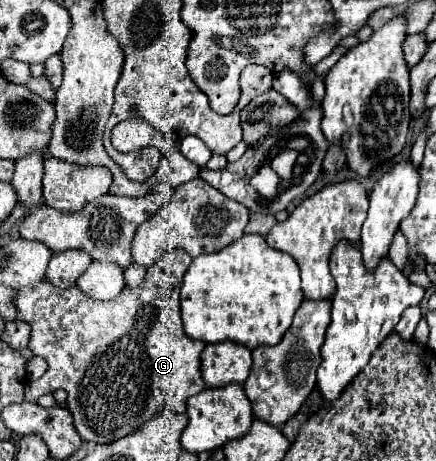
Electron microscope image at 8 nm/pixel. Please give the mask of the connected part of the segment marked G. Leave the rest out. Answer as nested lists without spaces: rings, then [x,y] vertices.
[[[172,250],[160,262],[148,268],[146,280],[140,286],[126,286],[116,298],[108,302],[92,300],[76,286],[60,290],[48,280],[40,282],[36,288],[18,292],[18,312],[22,320],[26,320],[32,328],[28,348],[34,356],[44,358],[48,364],[48,370],[40,380],[28,382],[24,400],[36,402],[42,394],[64,388],[68,392],[66,406],[74,418],[78,434],[86,442],[96,444],[110,444],[114,440],[120,440],[122,436],[132,434],[162,408],[168,407],[179,414],[185,413],[186,400],[206,388],[200,372],[200,352],[206,344],[186,338],[178,306],[182,274],[186,274],[190,262],[192,258],[184,250]]]

